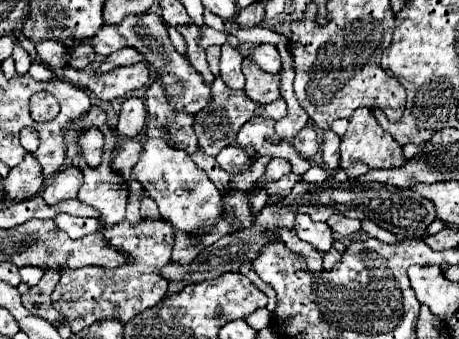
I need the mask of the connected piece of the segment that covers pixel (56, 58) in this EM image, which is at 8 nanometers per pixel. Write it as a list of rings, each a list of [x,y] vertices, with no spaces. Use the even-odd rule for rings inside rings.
[[[44,40],[44,42],[38,42],[38,44],[36,44],[36,50],[38,50],[38,58],[40,58],[44,64],[48,64],[52,70],[62,68],[62,66],[66,64],[68,48],[66,48],[62,42]]]

